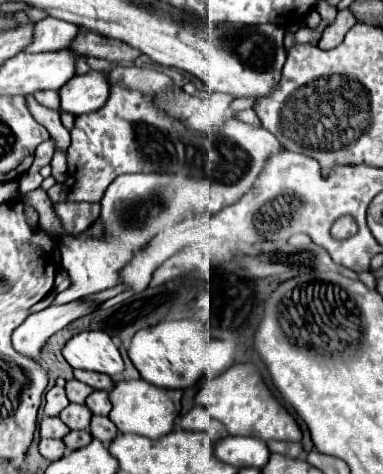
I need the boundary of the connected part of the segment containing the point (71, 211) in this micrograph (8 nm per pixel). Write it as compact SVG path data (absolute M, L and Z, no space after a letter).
M54 203L56 215L62 219L68 235L86 231L100 217L100 203Z

